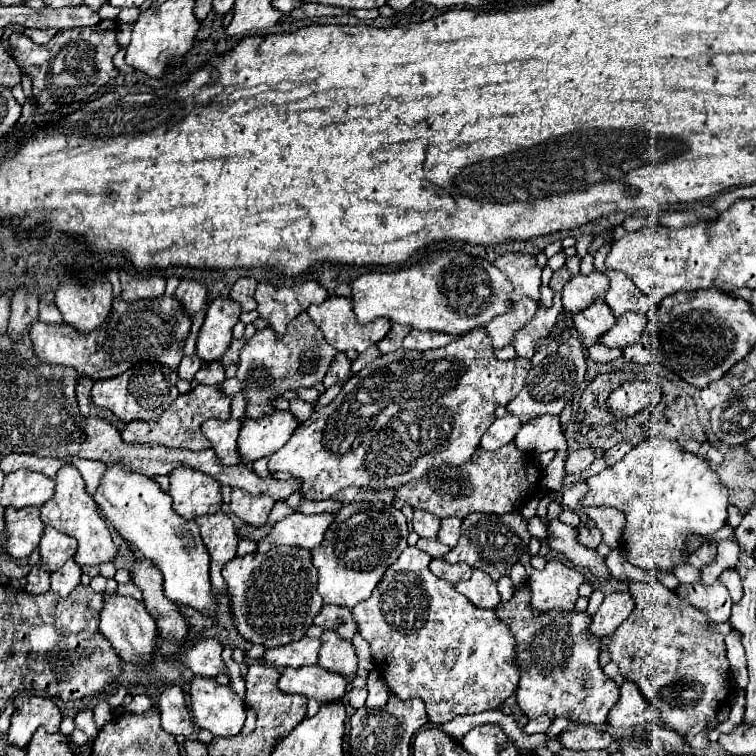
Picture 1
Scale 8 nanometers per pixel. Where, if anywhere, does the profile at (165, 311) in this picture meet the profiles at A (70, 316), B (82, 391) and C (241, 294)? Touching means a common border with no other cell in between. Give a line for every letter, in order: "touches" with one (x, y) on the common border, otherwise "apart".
A: touches (96, 328)
B: touches (88, 377)
C: apart

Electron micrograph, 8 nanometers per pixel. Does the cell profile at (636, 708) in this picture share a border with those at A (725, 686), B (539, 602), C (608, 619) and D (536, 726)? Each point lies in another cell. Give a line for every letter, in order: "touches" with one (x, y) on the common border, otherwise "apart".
A: touches (646, 698)
B: apart
C: apart
D: apart

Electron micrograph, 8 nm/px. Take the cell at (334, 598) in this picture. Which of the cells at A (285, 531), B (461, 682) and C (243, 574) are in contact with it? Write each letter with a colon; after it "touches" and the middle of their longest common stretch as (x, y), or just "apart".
A: touches (325, 533)
B: touches (381, 578)
C: touches (317, 577)

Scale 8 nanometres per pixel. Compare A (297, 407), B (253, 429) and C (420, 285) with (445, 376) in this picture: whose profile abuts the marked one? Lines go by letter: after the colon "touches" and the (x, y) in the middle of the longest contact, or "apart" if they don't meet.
A: touches (306, 418)
B: touches (285, 443)
C: touches (470, 330)

